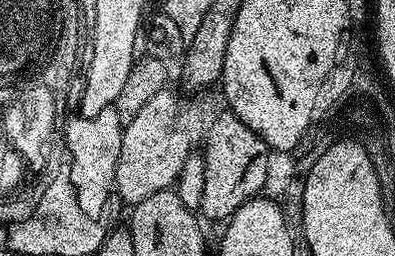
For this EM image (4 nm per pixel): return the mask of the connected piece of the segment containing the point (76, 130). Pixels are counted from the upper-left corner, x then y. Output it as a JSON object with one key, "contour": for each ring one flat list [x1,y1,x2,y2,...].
{"contour":[[115,105,102,108,94,116,81,118,73,116,68,122,68,127,63,127,62,138,68,145,68,154,72,157,72,167,68,170,68,178,72,181,74,201,81,215,89,219,99,219,104,205,108,202,108,194,113,193,116,185,116,169,118,168,118,152,122,152,122,136,125,123,116,111]]}

